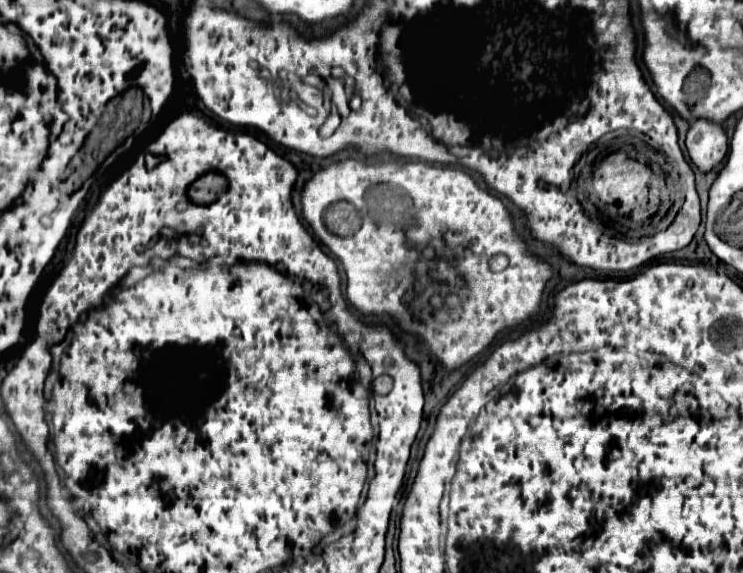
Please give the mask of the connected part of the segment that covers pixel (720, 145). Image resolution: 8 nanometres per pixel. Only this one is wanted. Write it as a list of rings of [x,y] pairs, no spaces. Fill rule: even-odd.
[[[695,120],[687,132],[685,146],[693,164],[703,172],[709,172],[727,154],[727,134],[721,124]]]

